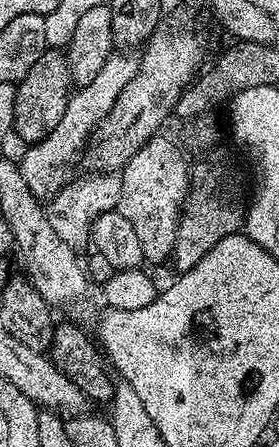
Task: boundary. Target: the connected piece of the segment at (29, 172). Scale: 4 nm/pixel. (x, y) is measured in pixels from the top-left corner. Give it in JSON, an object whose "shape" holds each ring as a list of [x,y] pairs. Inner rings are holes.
{"shape":[[[112,54],[105,62],[105,66],[101,66],[97,78],[93,78],[93,82],[89,82],[89,86],[72,91],[69,106],[65,106],[65,114],[61,114],[61,122],[57,122],[57,126],[42,142],[30,145],[26,149],[27,153],[24,154],[23,160],[18,161],[18,168],[36,200],[50,201],[52,196],[56,196],[63,189],[64,183],[68,179],[67,167],[78,162],[79,151],[86,146],[91,131],[103,119],[102,124],[112,115],[112,108],[118,94],[128,85],[129,80],[135,74],[136,61],[134,59],[131,61],[127,56],[130,55]]]}

